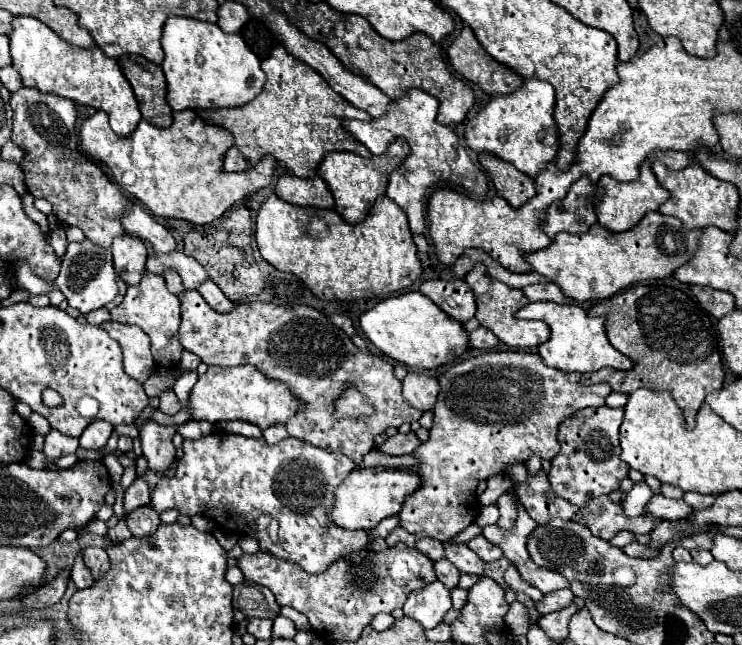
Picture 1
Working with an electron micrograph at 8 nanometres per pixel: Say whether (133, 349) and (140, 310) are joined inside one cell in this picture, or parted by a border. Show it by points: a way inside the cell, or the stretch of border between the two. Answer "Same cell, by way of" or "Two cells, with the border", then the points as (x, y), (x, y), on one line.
Two cells, with the border (111, 320), (126, 325), (138, 326), (148, 335), (155, 367)

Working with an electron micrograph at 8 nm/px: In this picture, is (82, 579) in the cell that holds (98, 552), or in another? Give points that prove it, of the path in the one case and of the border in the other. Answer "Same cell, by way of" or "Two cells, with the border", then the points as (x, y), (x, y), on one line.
Two cells, with the border (80, 554), (82, 556), (84, 565), (86, 565), (86, 567), (88, 567), (88, 569), (91, 571), (92, 577), (95, 580)

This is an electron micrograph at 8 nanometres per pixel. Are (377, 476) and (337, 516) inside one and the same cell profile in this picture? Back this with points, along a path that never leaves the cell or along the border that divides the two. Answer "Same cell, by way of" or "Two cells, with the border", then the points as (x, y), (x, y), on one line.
Same cell, by way of (367, 489)

